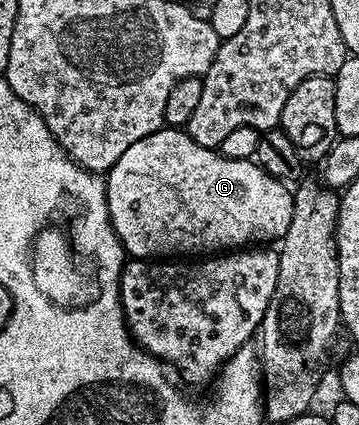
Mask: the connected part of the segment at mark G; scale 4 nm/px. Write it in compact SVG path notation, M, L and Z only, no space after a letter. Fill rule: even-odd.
M176 126L159 128L154 134L134 142L122 158L106 173L106 187L108 189L108 221L112 223L112 231L120 240L121 246L129 257L137 260L150 260L153 258L200 258L205 254L223 254L229 250L240 250L245 246L260 246L264 240L279 241L290 230L290 218L292 217L293 193L285 181L274 178L262 170L255 159L251 160L228 160L221 156L219 151L206 146L198 146L194 138L190 138L187 131Z

